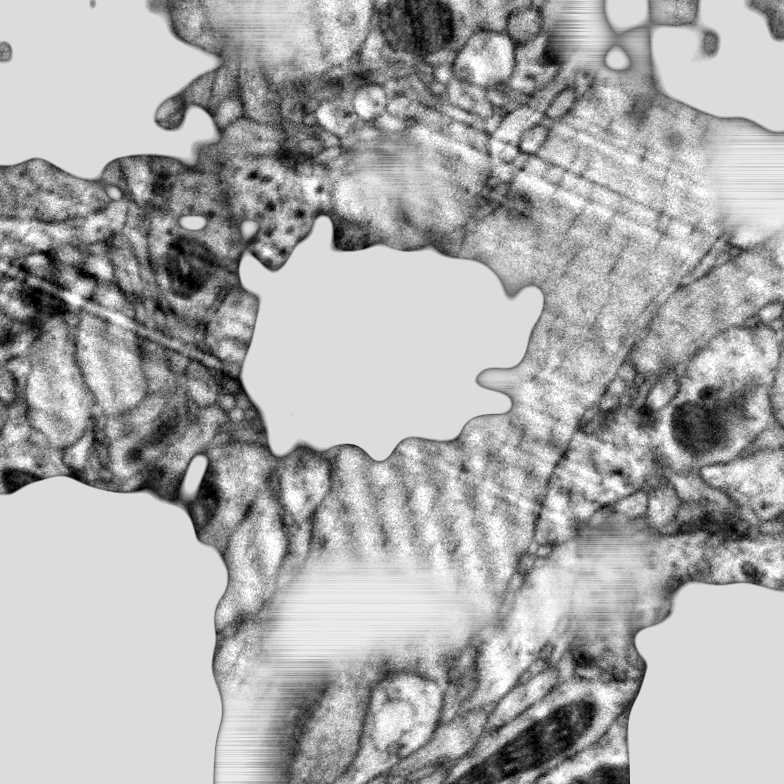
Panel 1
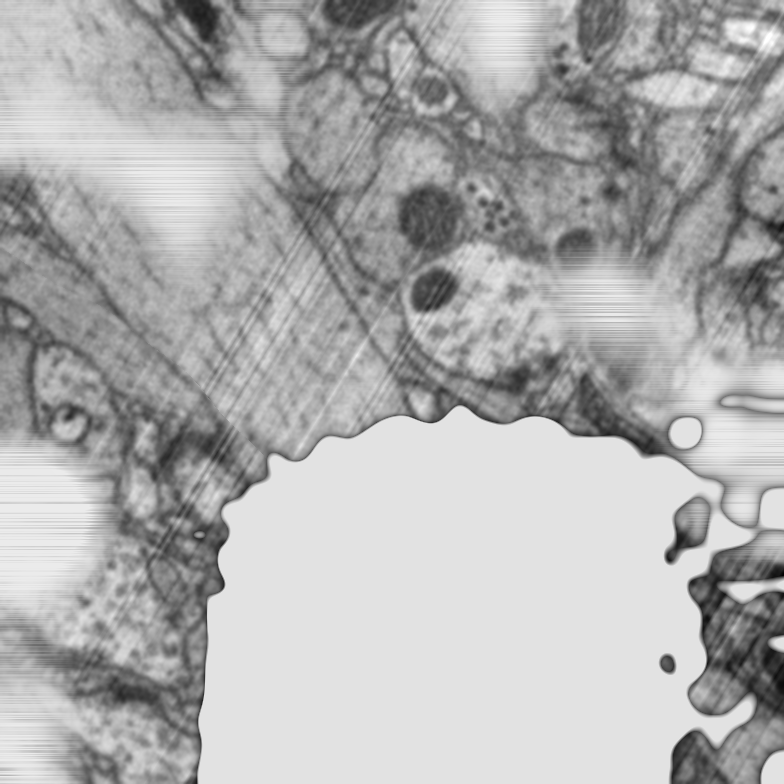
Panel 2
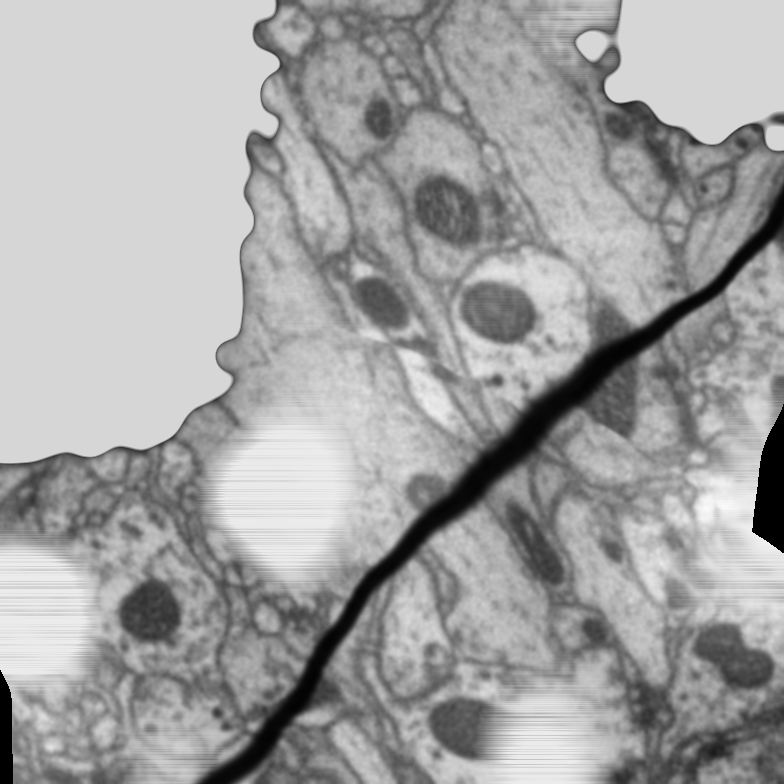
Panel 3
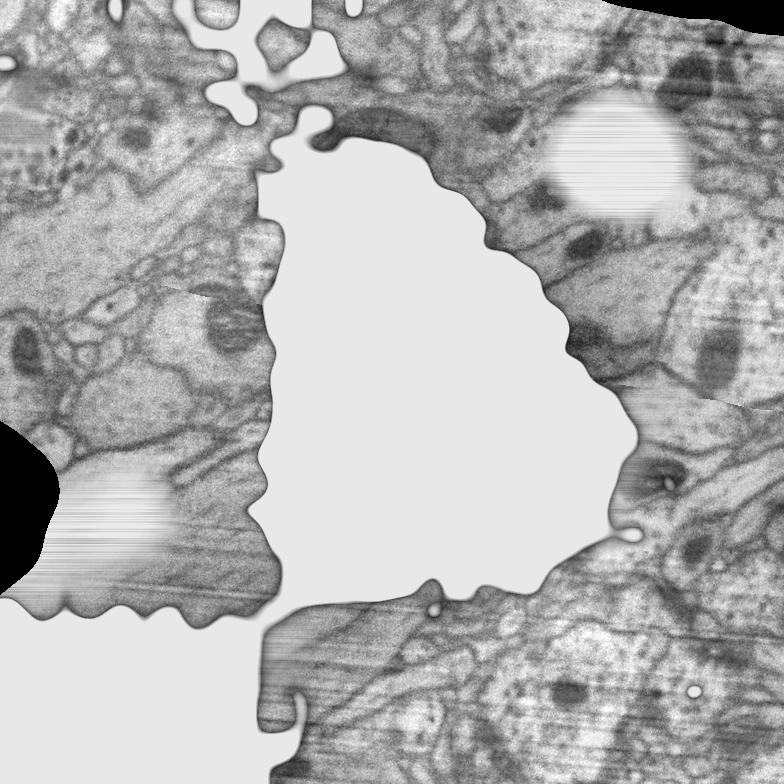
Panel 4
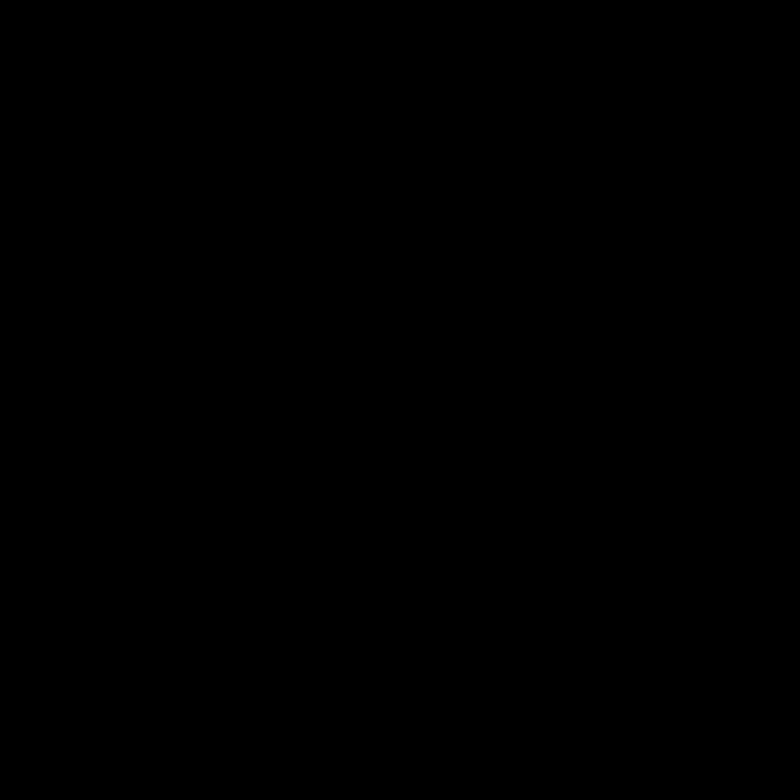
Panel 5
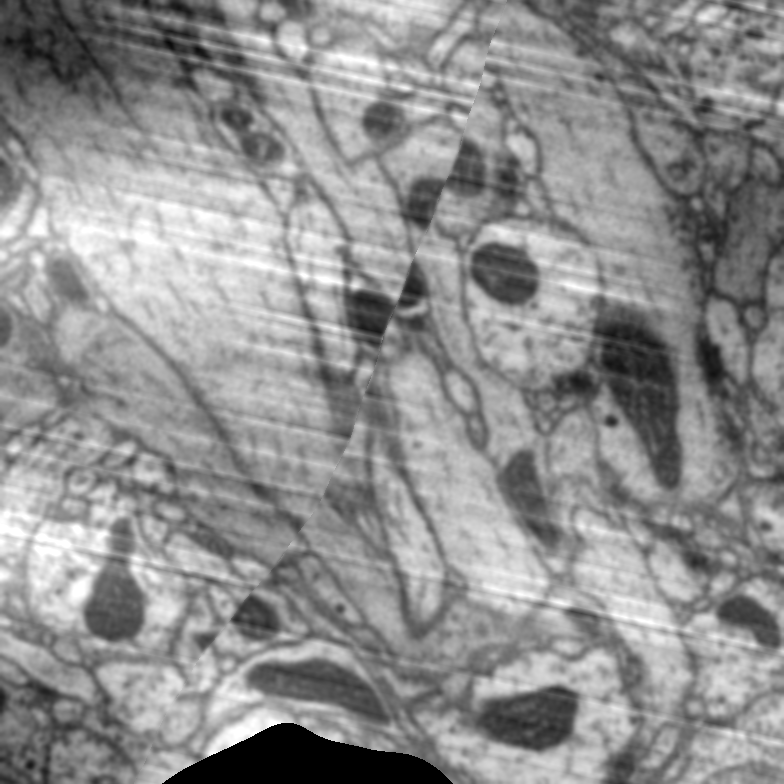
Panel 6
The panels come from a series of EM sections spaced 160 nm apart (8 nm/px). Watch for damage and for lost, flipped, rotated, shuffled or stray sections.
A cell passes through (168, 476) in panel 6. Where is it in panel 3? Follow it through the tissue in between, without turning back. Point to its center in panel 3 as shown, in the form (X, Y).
(177, 464)

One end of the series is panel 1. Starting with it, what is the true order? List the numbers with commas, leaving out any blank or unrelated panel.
1, 2, 4, 3, 6

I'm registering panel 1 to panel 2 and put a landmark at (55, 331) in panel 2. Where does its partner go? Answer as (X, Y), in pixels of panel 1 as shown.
(745, 316)

